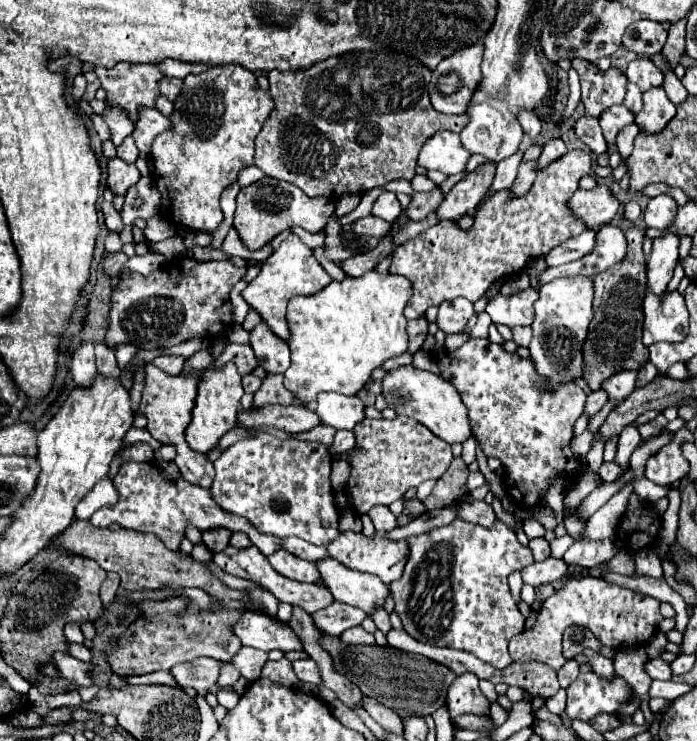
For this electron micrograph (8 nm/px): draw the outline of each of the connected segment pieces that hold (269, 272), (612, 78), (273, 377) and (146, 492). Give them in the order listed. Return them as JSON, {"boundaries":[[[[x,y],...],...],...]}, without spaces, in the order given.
{"boundaries":[[[[289,236],[287,240],[281,242],[281,246],[265,260],[259,276],[247,284],[247,288],[241,292],[241,296],[247,300],[249,306],[253,306],[255,310],[261,312],[263,320],[269,324],[269,328],[281,336],[287,338],[289,330],[287,330],[287,302],[291,296],[297,294],[315,294],[319,290],[323,290],[327,284],[331,282],[331,276],[323,270],[323,266],[317,262],[317,258],[313,256],[313,250],[307,248],[297,236]]],[[[581,58],[573,60],[573,68],[581,76],[581,100],[589,116],[599,116],[613,104],[621,104],[627,94],[627,76],[619,68],[599,70]]],[[[267,374],[263,378],[261,388],[255,392],[253,408],[261,408],[265,404],[293,404],[295,396],[283,386],[283,374]]],[[[127,462],[119,468],[117,476],[113,478],[117,490],[119,490],[119,504],[115,506],[105,506],[101,510],[97,510],[89,520],[93,526],[97,528],[107,528],[113,522],[119,522],[123,528],[131,528],[131,530],[139,530],[139,532],[153,532],[161,538],[161,542],[169,548],[169,550],[177,550],[181,538],[185,536],[185,526],[191,522],[193,526],[197,526],[201,532],[209,530],[209,528],[229,528],[231,532],[245,532],[251,542],[265,554],[273,554],[279,548],[287,548],[291,554],[309,560],[309,562],[319,562],[323,558],[327,558],[327,550],[323,546],[313,546],[301,538],[275,538],[275,536],[267,536],[267,534],[259,534],[249,522],[247,518],[239,518],[235,514],[227,514],[223,508],[215,506],[215,502],[211,500],[209,490],[201,490],[199,486],[187,482],[185,478],[179,480],[165,480],[157,468],[149,462]]]]}

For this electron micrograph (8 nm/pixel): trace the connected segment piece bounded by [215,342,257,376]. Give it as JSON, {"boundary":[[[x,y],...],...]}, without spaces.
{"boundary":[[[229,342],[225,352],[219,356],[219,360],[215,360],[215,366],[221,368],[225,362],[233,362],[241,376],[249,374],[257,366],[257,358],[249,344],[231,344]]]}

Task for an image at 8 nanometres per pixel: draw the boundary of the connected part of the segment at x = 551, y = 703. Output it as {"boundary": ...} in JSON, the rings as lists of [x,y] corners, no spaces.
{"boundary":[[[561,688],[553,698],[549,698],[547,700],[547,708],[551,710],[551,712],[555,712],[555,714],[561,714],[563,710],[565,710],[565,698],[567,698],[567,692],[565,692],[565,688]]]}

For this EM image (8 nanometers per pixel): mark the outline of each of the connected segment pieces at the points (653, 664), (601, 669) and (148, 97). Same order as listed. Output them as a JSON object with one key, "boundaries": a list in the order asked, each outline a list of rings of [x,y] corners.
{"boundaries":[[[[655,658],[655,660],[649,660],[647,662],[647,674],[655,680],[671,680],[671,668],[667,662],[663,662],[661,658]]],[[[587,648],[583,654],[585,654],[585,658],[589,658],[589,664],[597,674],[601,674],[605,678],[613,678],[615,670],[613,670],[613,660],[611,658],[605,658],[599,650],[591,650],[591,648]]],[[[117,64],[115,68],[95,68],[95,74],[101,80],[101,86],[107,90],[107,102],[109,104],[119,104],[123,106],[129,114],[131,120],[137,120],[137,108],[139,106],[155,106],[155,98],[159,96],[159,88],[157,88],[157,80],[161,78],[159,70],[151,64]]]]}

